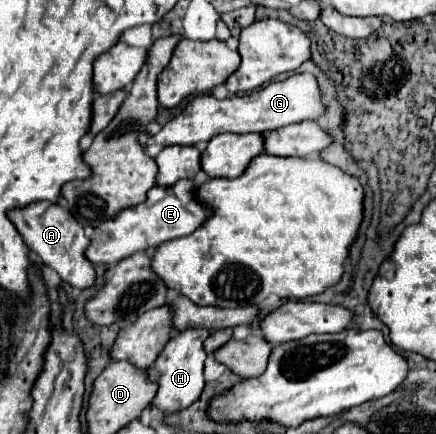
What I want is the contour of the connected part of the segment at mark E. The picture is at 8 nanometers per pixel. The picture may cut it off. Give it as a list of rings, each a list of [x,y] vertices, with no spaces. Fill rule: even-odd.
[[[178,181],[176,185],[170,185],[170,187],[154,185],[148,191],[148,197],[144,203],[140,203],[136,207],[122,209],[110,221],[104,221],[102,225],[98,225],[96,231],[92,233],[92,241],[84,255],[92,263],[114,265],[114,263],[130,257],[136,251],[146,251],[150,247],[162,245],[164,241],[194,233],[208,217],[206,211],[208,209],[198,205],[194,199],[194,183],[192,181]]]

